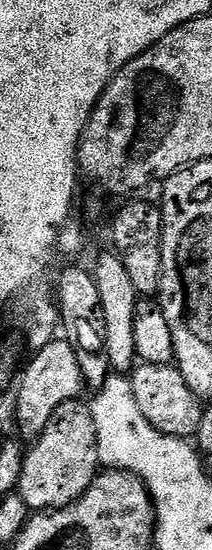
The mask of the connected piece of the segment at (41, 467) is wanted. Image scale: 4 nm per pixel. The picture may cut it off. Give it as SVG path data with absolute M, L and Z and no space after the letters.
M75 399L59 406L43 432L29 445L28 451L23 455L22 473L16 495L31 510L57 510L70 507L90 489L94 477L99 475L98 431L94 429L89 407L85 403L83 405L80 403Z

